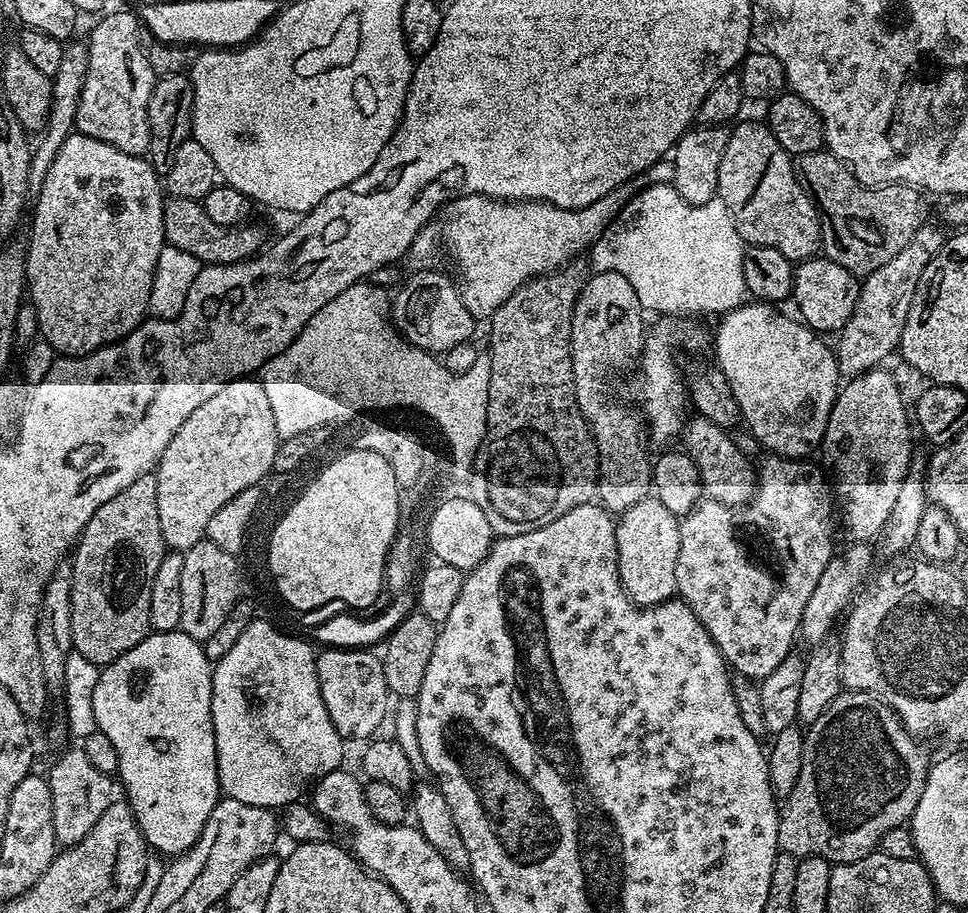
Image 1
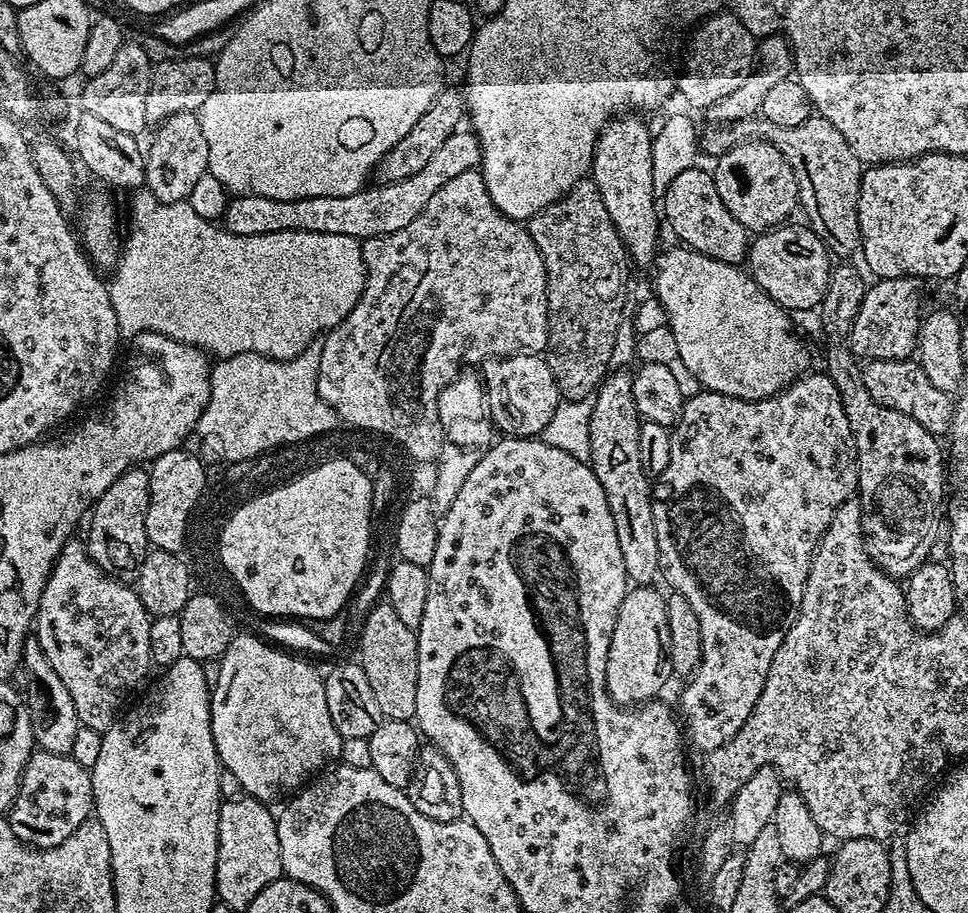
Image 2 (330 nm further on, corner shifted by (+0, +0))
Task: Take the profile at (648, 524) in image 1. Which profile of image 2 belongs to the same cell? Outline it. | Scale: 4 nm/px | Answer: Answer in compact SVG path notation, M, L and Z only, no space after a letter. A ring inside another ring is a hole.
M652 586L629 587L622 598L622 606L618 606L618 618L614 622L614 634L606 658L606 690L614 703L621 706L639 706L655 701L670 677L666 596L654 589Z

